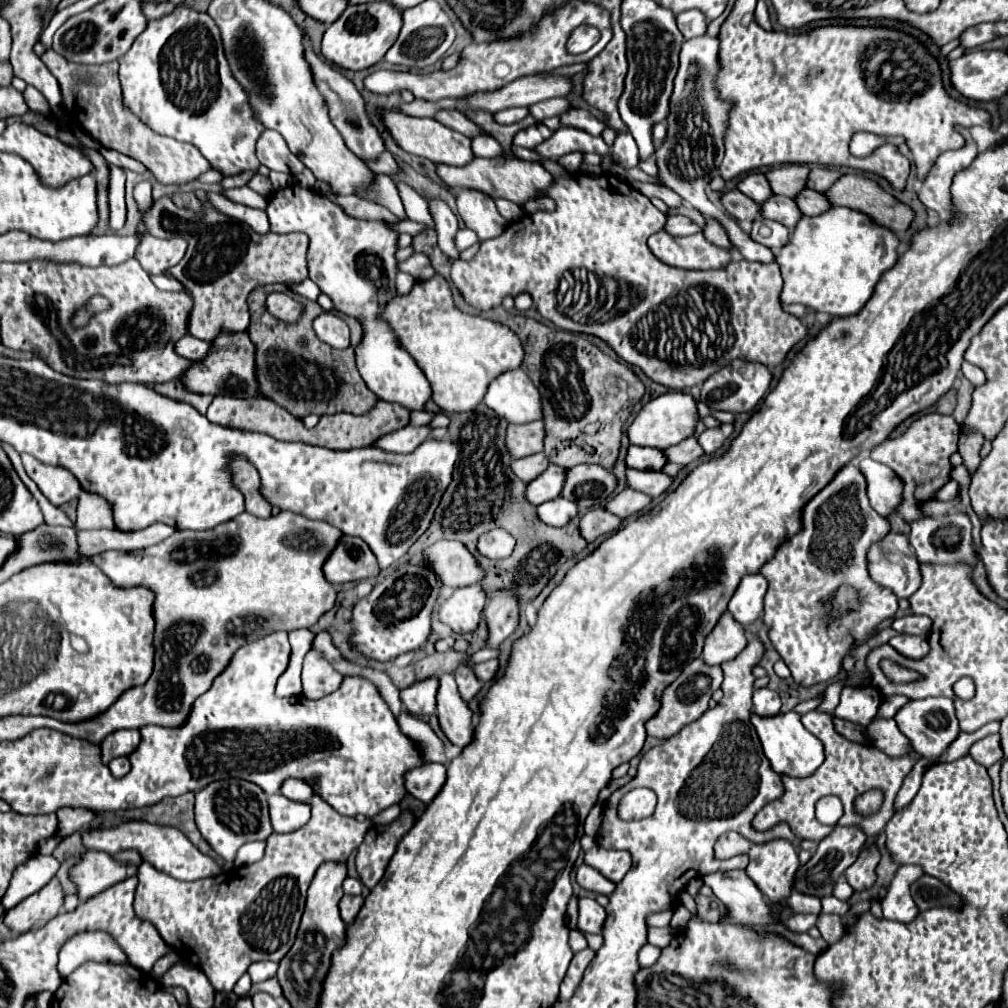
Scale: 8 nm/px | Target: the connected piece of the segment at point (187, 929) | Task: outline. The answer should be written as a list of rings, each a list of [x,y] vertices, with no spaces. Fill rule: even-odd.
[[[313,794],[311,798],[311,820],[293,834],[271,834],[267,840],[267,850],[263,860],[229,870],[229,876],[213,876],[195,882],[177,880],[165,872],[155,870],[149,862],[143,862],[137,868],[137,888],[135,888],[135,914],[141,920],[149,920],[167,946],[177,952],[179,958],[203,970],[211,986],[217,992],[233,992],[235,982],[247,972],[253,962],[271,960],[281,962],[295,942],[295,934],[303,916],[307,888],[323,862],[347,862],[349,854],[363,842],[365,832],[371,826],[369,822],[357,822],[355,818],[341,816]]]

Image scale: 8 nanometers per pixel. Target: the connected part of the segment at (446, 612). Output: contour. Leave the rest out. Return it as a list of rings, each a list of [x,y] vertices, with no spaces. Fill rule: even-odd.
[[[479,584],[467,586],[467,588],[459,588],[439,608],[439,616],[457,634],[473,632],[479,626],[481,610],[485,606],[485,600],[487,600],[487,594],[485,594],[485,590],[481,592]]]

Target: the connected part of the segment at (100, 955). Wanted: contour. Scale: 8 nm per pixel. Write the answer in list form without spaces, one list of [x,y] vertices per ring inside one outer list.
[[[83,932],[81,936],[73,936],[67,940],[59,952],[59,974],[67,978],[75,968],[79,968],[85,960],[97,962],[127,962],[123,952],[105,936],[105,932]]]

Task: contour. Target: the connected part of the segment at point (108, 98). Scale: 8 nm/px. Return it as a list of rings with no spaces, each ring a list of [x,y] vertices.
[[[45,50],[41,54],[43,64],[57,78],[63,94],[63,108],[69,112],[83,110],[83,128],[103,146],[127,154],[153,174],[159,184],[187,184],[197,180],[203,172],[211,170],[209,160],[193,146],[179,142],[169,136],[161,136],[153,132],[147,124],[143,124],[129,108],[123,104],[121,84],[117,76],[117,62],[101,64],[101,66],[83,66],[65,60],[61,54],[53,50]]]

